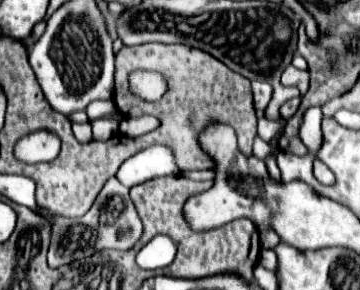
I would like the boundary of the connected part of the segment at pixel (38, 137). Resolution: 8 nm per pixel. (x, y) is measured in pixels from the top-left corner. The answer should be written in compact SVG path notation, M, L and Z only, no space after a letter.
M34 132L24 136L16 144L16 156L22 162L48 162L54 160L60 152L60 140L52 138L50 132Z

